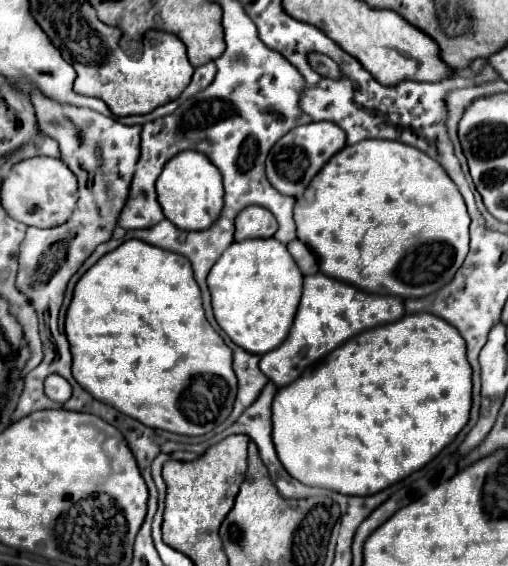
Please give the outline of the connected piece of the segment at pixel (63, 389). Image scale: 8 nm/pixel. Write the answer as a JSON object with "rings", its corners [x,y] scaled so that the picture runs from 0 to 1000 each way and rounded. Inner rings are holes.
{"rings":[[[96,664],[89,671],[89,696],[100,703],[100,707],[112,707],[112,710],[128,710],[136,707],[140,700],[140,682],[128,668],[120,664]]]}

